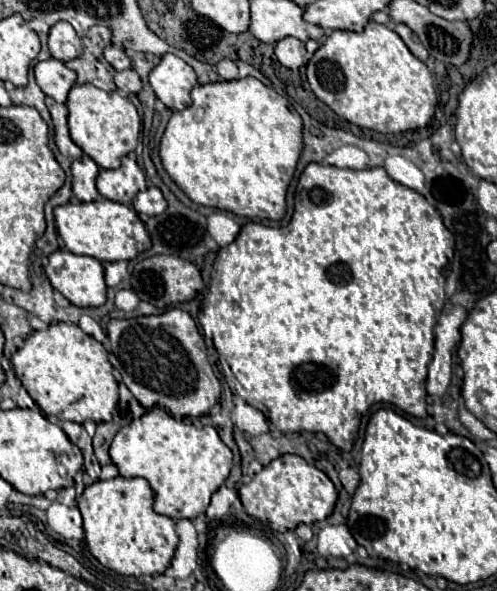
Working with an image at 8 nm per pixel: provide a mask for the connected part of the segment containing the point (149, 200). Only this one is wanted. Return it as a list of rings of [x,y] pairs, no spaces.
[[[149,187],[133,199],[133,209],[141,215],[161,215],[167,209],[167,201],[163,199],[157,187]]]

